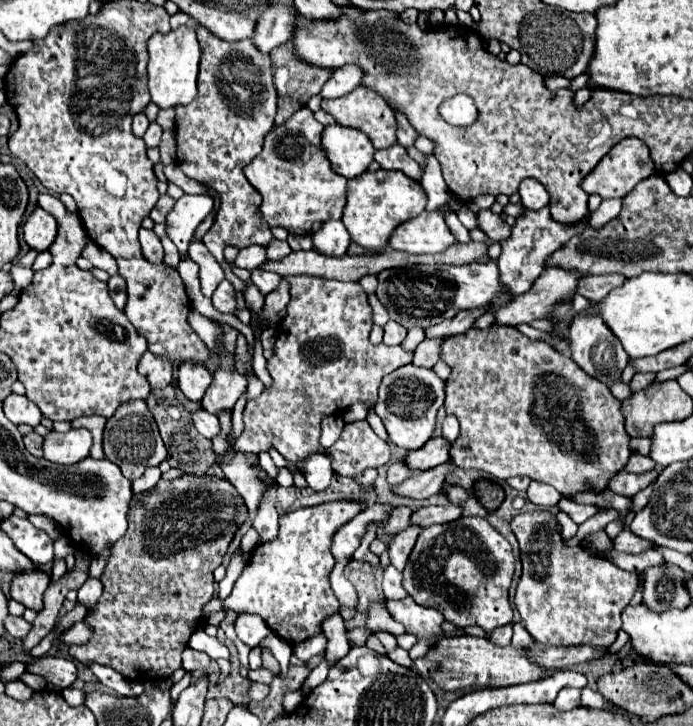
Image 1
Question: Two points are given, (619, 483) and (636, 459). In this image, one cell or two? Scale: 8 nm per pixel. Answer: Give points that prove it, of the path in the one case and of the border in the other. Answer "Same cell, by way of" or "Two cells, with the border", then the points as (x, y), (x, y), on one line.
Two cells, with the border (625, 469), (626, 471), (629, 471), (630, 473), (636, 475), (641, 475), (656, 469)

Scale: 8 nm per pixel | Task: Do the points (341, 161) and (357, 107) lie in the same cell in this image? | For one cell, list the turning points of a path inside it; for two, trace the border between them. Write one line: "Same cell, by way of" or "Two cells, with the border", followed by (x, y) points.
Two cells, with the border (337, 124), (353, 127), (366, 133), (370, 141), (372, 141), (375, 150)

